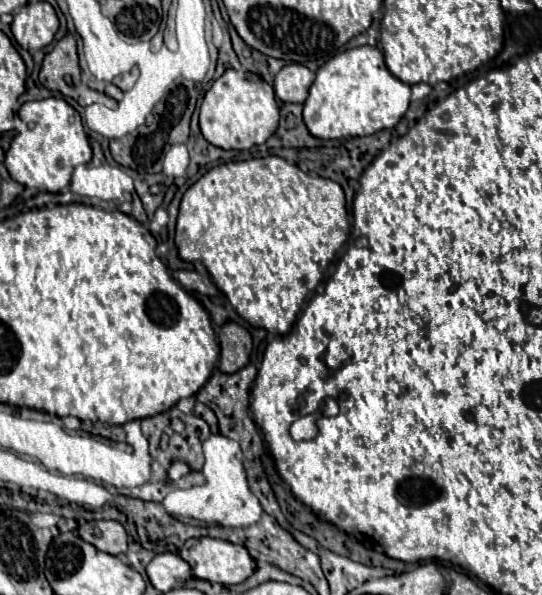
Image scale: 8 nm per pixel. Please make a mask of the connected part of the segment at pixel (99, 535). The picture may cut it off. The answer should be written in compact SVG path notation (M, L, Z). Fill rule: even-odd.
M99 520L99 522L85 522L79 528L79 536L93 544L97 550L119 556L127 552L127 532L115 520Z

